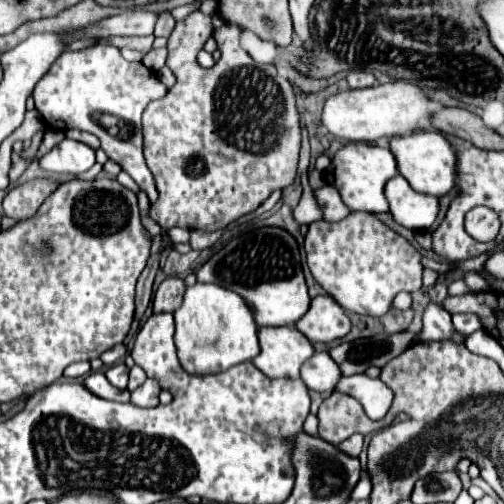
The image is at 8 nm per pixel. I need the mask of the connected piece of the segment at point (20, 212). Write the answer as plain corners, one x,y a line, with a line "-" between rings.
34,179
28,181
16,189
12,189
4,199
4,213
14,219
26,219
32,217
38,207
44,203
44,199
58,187
58,183
50,179

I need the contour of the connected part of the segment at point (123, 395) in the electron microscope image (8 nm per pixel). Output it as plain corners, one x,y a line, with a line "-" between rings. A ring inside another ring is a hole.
94,371
86,377
84,385
94,393
94,395
110,400
110,401
120,401
120,403
125,403
130,400
130,392
128,389
116,389
114,385
110,384
110,381
106,378
106,375
102,371

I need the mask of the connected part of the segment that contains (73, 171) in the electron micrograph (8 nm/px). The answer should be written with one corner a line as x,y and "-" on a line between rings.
64,139
60,145
56,145
50,153
46,153
40,159
40,167
50,173
70,173
70,175
80,175
88,171
96,163
94,149
80,143
80,141
70,141

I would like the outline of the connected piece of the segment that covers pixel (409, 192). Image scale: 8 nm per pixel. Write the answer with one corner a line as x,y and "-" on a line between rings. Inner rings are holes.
396,175
388,181
386,195
394,221
404,225
406,229
430,229
438,217
438,199
432,195
420,195
410,187
410,183
402,175

